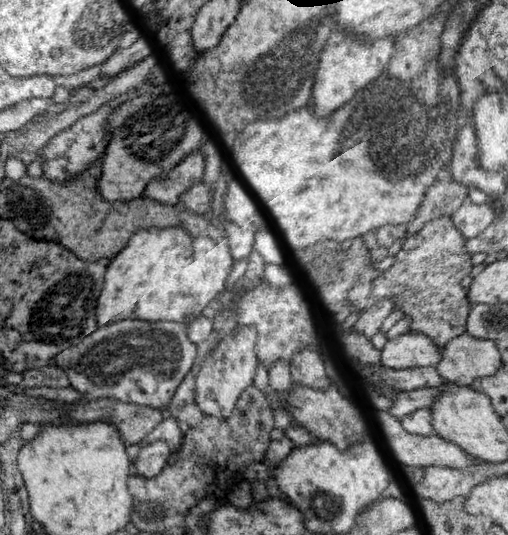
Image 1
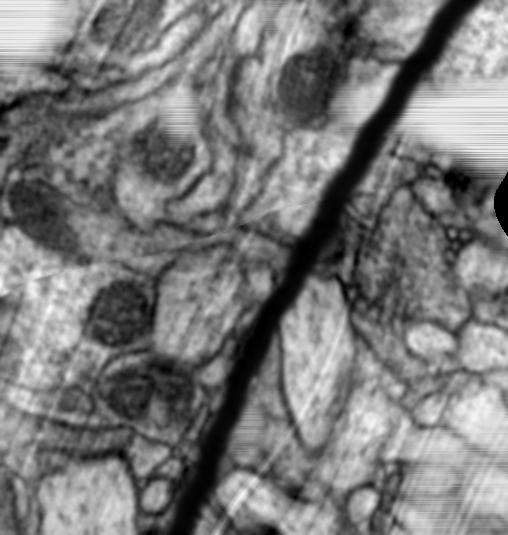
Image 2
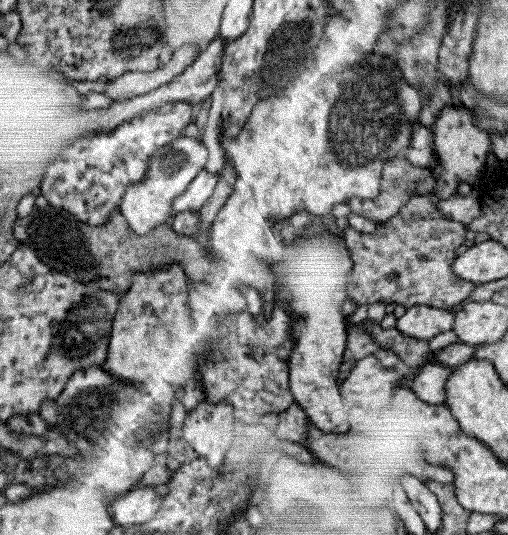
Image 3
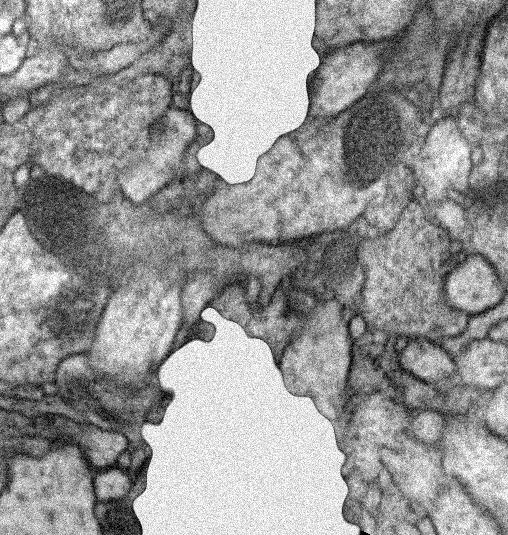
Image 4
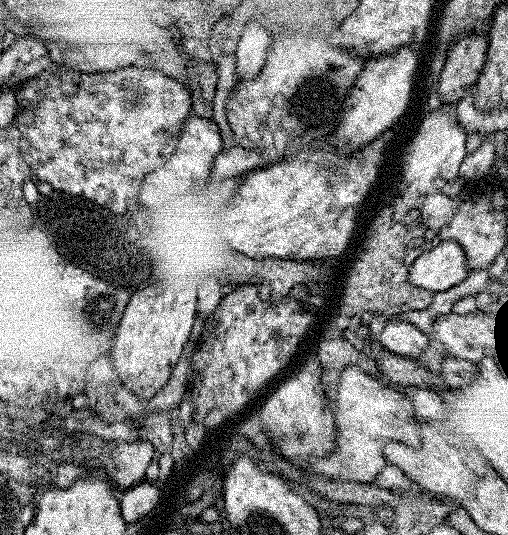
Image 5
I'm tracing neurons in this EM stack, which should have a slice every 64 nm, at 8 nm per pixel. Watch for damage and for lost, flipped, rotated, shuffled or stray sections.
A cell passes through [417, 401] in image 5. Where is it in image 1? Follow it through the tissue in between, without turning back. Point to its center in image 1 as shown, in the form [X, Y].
[418, 423]

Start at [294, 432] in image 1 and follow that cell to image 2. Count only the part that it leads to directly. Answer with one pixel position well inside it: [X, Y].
[246, 457]

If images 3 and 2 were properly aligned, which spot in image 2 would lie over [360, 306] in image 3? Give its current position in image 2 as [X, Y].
[370, 308]

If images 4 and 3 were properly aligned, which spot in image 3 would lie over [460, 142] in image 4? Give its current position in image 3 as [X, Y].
[470, 140]

